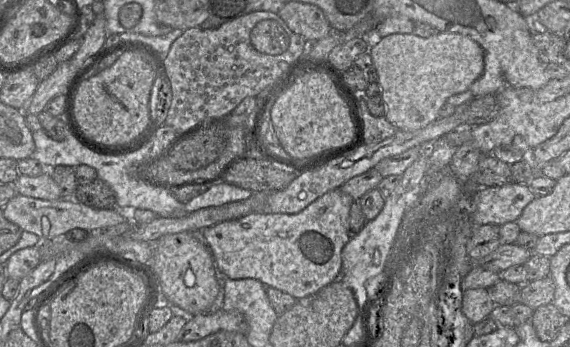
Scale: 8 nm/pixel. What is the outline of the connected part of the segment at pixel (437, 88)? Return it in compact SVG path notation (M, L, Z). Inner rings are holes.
M438 32L427 38L395 33L372 41L369 54L377 71L381 97L386 104L385 118L399 131L415 131L439 118L441 107L450 96L467 91L484 71L484 50L470 37Z

